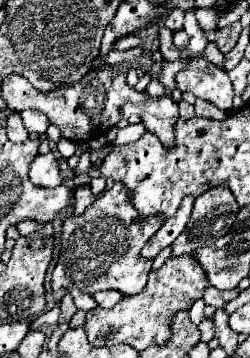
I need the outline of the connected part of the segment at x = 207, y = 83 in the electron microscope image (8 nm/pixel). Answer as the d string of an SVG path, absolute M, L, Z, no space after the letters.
M190 59L188 69L176 75L176 85L180 91L190 91L200 99L210 101L222 111L232 109L234 89L228 73L208 63L206 59Z

